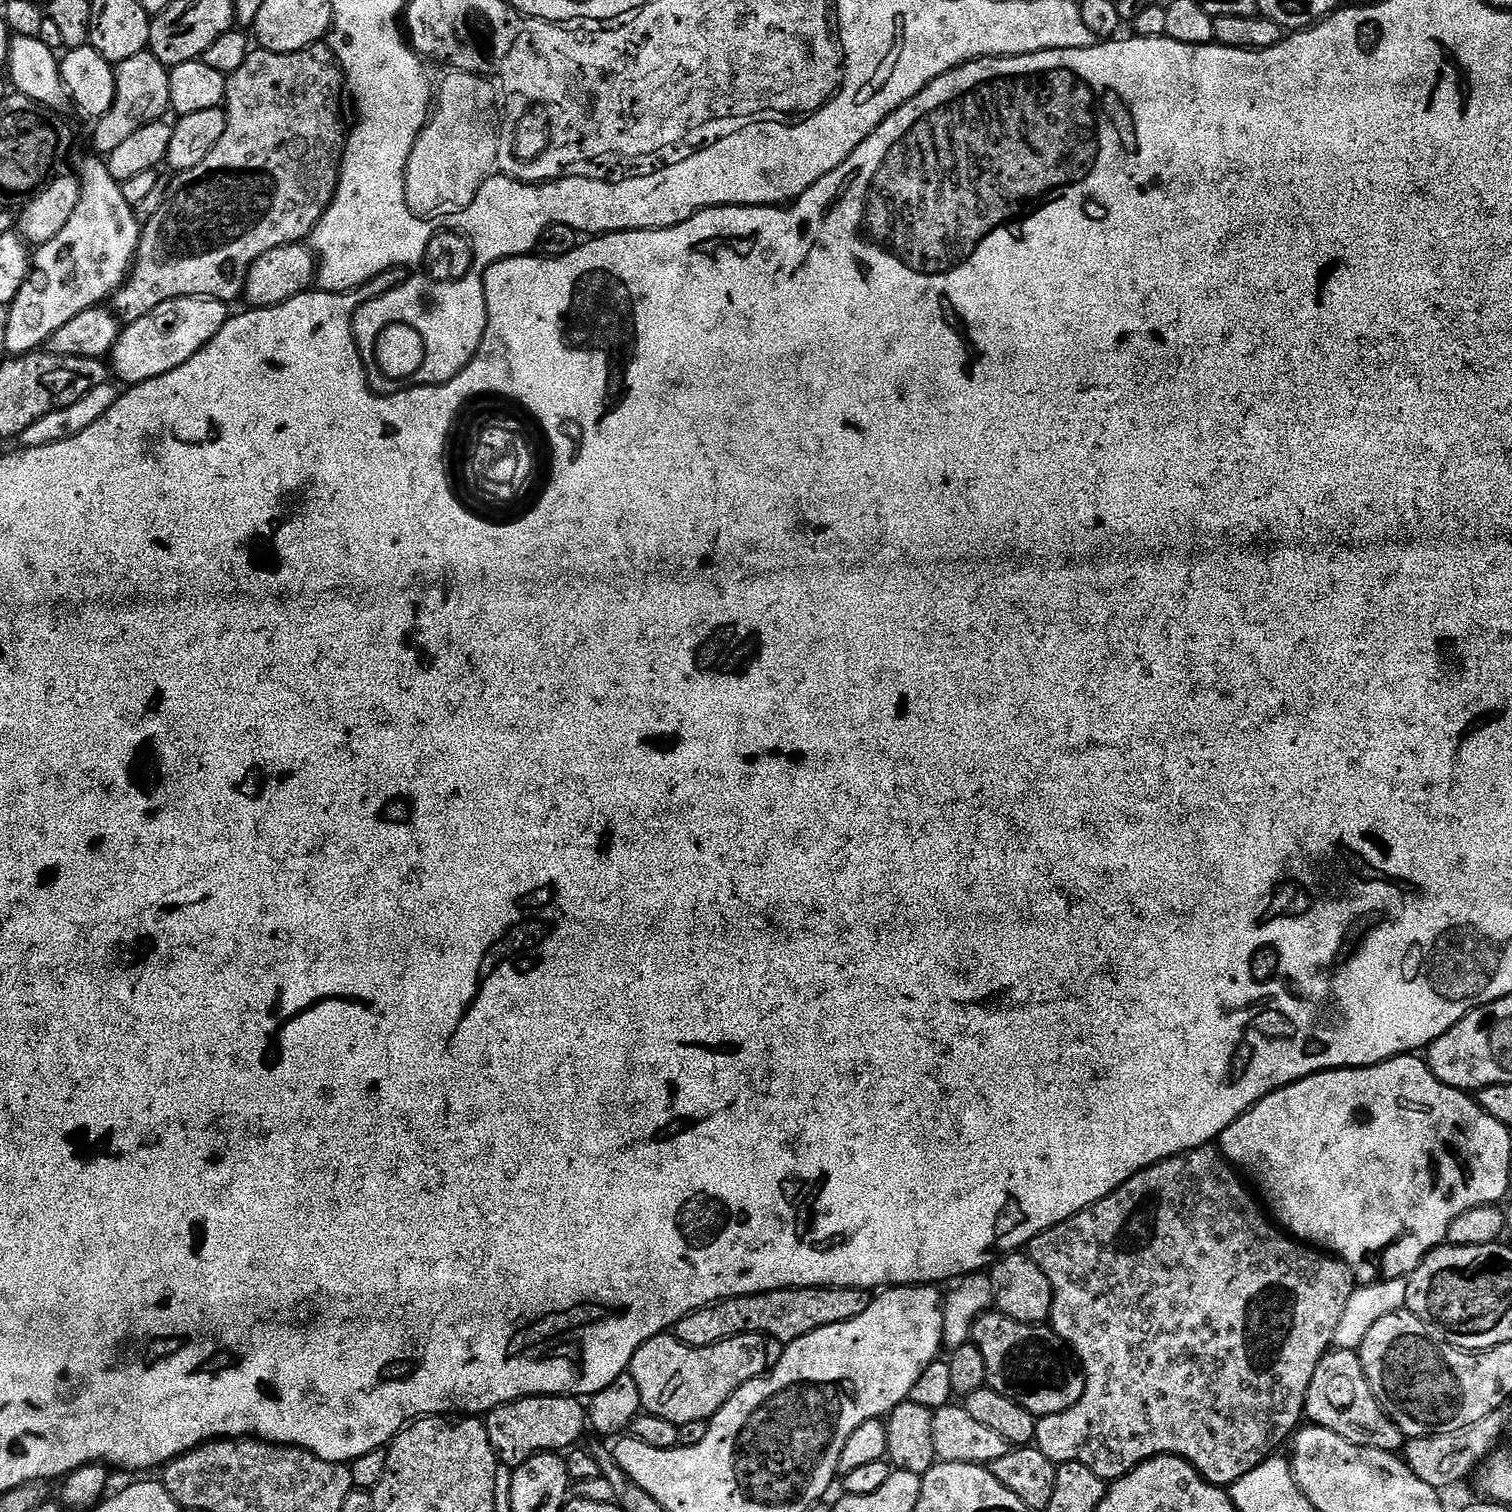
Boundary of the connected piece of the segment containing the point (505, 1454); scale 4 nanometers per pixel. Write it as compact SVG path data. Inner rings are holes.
M572 1394L524 1396L493 1408L487 1413L486 1423L499 1463L515 1466L529 1460L535 1452L571 1449L586 1430L586 1408Z

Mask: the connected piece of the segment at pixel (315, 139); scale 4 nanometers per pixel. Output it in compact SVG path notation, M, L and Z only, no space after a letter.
M316 46L306 52L297 52L294 56L278 56L273 52L263 50L249 51L246 62L227 77L227 88L223 107L226 109L226 134L197 166L193 172L187 173L183 177L184 184L180 184L171 189L171 195L160 210L148 223L143 225L140 233L140 248L136 251L136 258L132 261L128 279L112 297L110 304L115 315L121 321L131 322L149 316L157 308L164 307L166 302L186 298L187 296L199 296L205 300L232 300L241 299L244 296L244 283L248 277L249 270L255 263L272 250L284 248L288 244L299 244L307 241L311 237L312 231L318 226L320 219L326 214L326 210L332 204L332 199L336 193L336 187L340 181L340 167L344 157L344 146L346 143L346 124L344 128L344 96L346 100L346 81L344 73L341 72L339 63L334 59L331 51L323 47Z

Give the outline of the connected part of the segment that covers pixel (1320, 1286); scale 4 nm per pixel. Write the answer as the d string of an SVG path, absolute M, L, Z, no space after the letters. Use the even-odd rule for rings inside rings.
M1205 1146L1202 1148L1191 1148L1189 1152L1181 1152L1178 1156L1171 1156L1169 1160L1159 1160L1151 1168L1144 1168L1141 1172L1135 1172L1116 1192L1112 1192L1106 1198L1102 1198L1097 1204L1080 1212L1077 1216L1071 1216L1066 1222L1055 1224L1052 1228L1047 1228L1045 1232L1040 1232L1032 1239L1030 1255L1033 1260L1038 1262L1038 1266L1044 1268L1046 1278L1050 1278L1050 1286L1052 1287L1050 1326L1063 1338L1064 1343L1074 1353L1077 1361L1083 1364L1084 1377L1086 1377L1086 1390L1082 1394L1082 1398L1078 1398L1078 1402L1074 1406L1070 1406L1065 1412L1060 1412L1057 1416L1041 1416L1035 1421L1036 1440L1034 1440L1034 1444L1035 1447L1042 1450L1042 1454L1046 1454L1046 1458L1050 1458L1057 1465L1065 1464L1067 1460L1077 1460L1093 1468L1102 1477L1119 1478L1125 1476L1131 1468L1137 1468L1144 1460L1150 1460L1154 1456L1167 1456L1171 1454L1173 1456L1182 1456L1184 1459L1190 1461L1199 1470L1200 1475L1206 1477L1212 1484L1231 1486L1236 1481L1241 1480L1250 1470L1254 1470L1259 1466L1269 1453L1279 1449L1276 1447L1284 1439L1287 1441L1301 1427L1302 1421L1300 1421L1300 1416L1302 1420L1306 1412L1308 1391L1310 1390L1310 1382L1314 1378L1314 1370L1318 1370L1318 1362L1322 1362L1325 1352L1333 1347L1336 1339L1336 1331L1338 1330L1338 1322L1342 1322L1342 1310L1346 1306L1348 1299L1352 1297L1354 1291L1354 1277L1352 1275L1352 1269L1343 1260L1337 1258L1335 1255L1329 1254L1327 1251L1321 1250L1319 1247L1297 1240L1295 1236L1273 1223L1266 1215L1261 1201L1254 1195L1253 1189L1251 1187L1248 1187L1249 1189L1244 1188L1243 1183L1245 1184L1245 1181L1242 1179L1241 1173L1233 1165L1228 1163L1219 1147Z

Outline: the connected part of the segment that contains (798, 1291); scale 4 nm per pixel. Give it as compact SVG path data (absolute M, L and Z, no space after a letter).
M780 1288L776 1292L761 1292L754 1296L734 1296L689 1312L676 1321L674 1335L691 1348L719 1344L721 1340L744 1334L740 1332L791 1342L815 1328L862 1314L868 1309L869 1299L869 1293L862 1288Z

